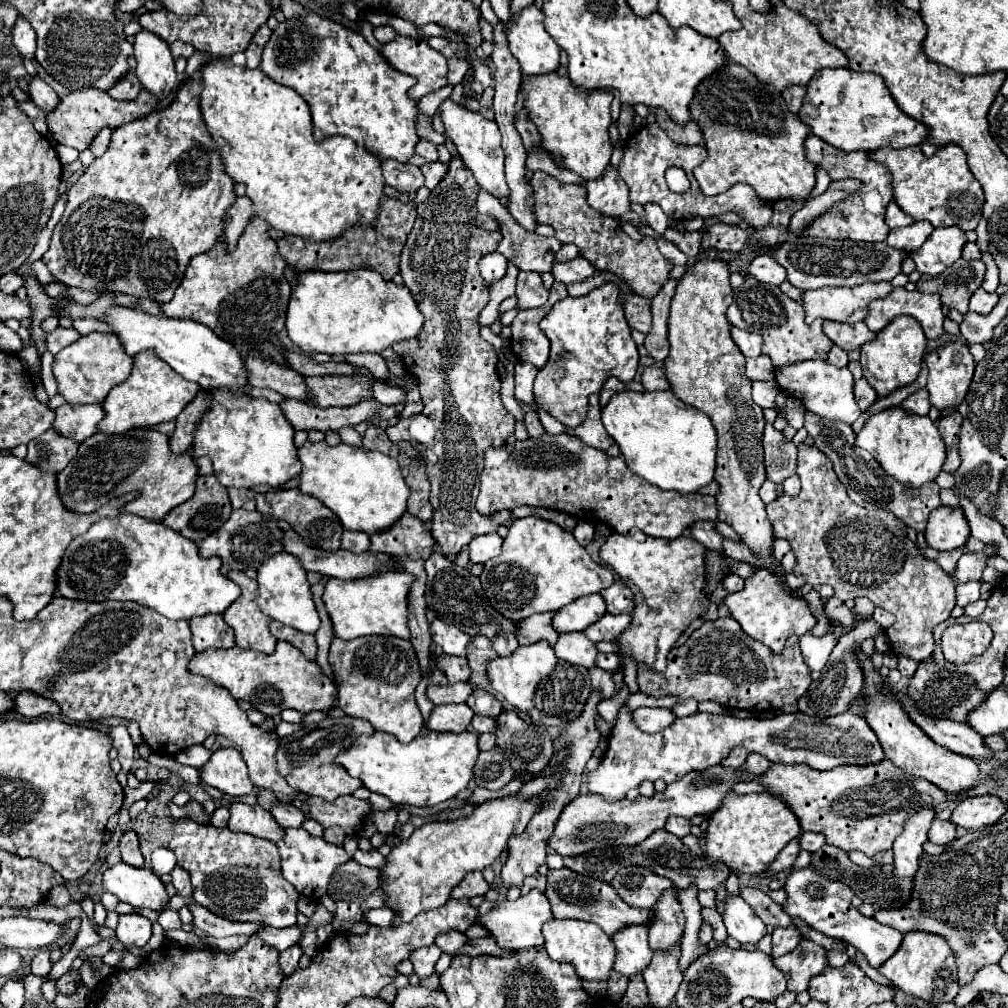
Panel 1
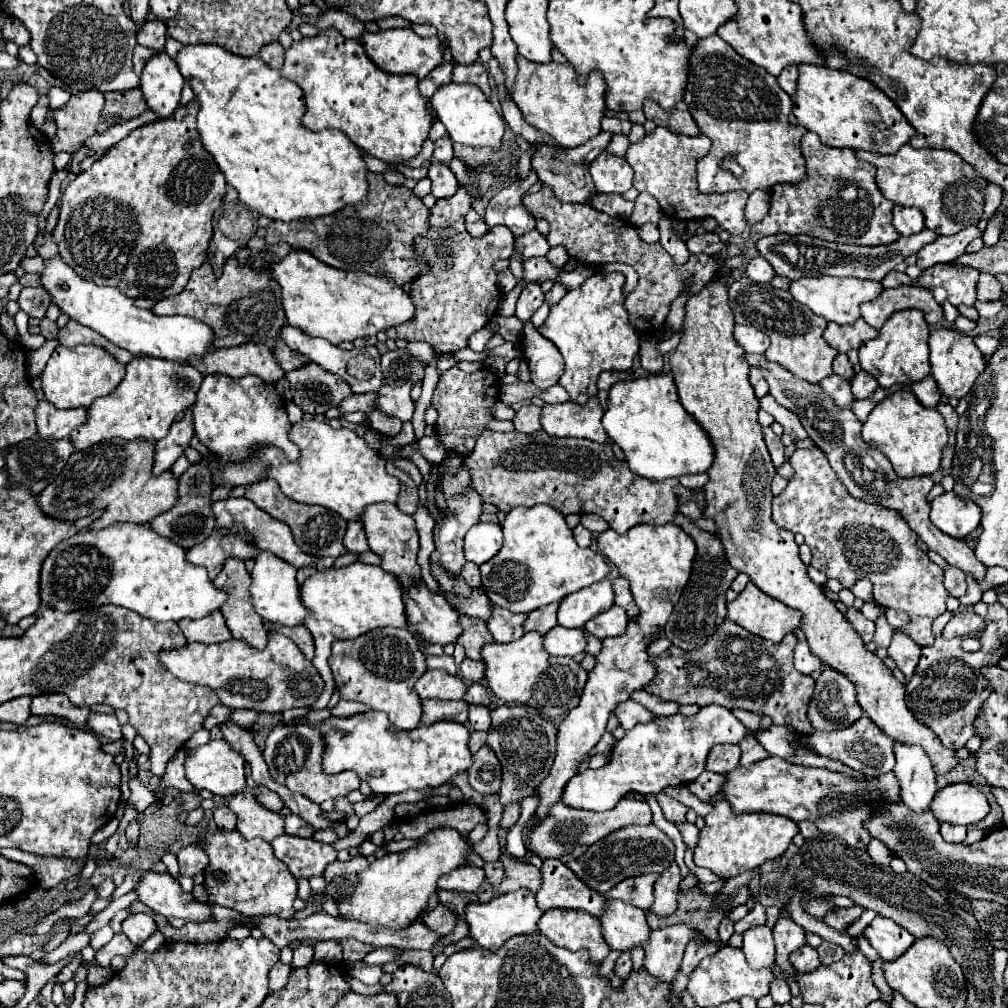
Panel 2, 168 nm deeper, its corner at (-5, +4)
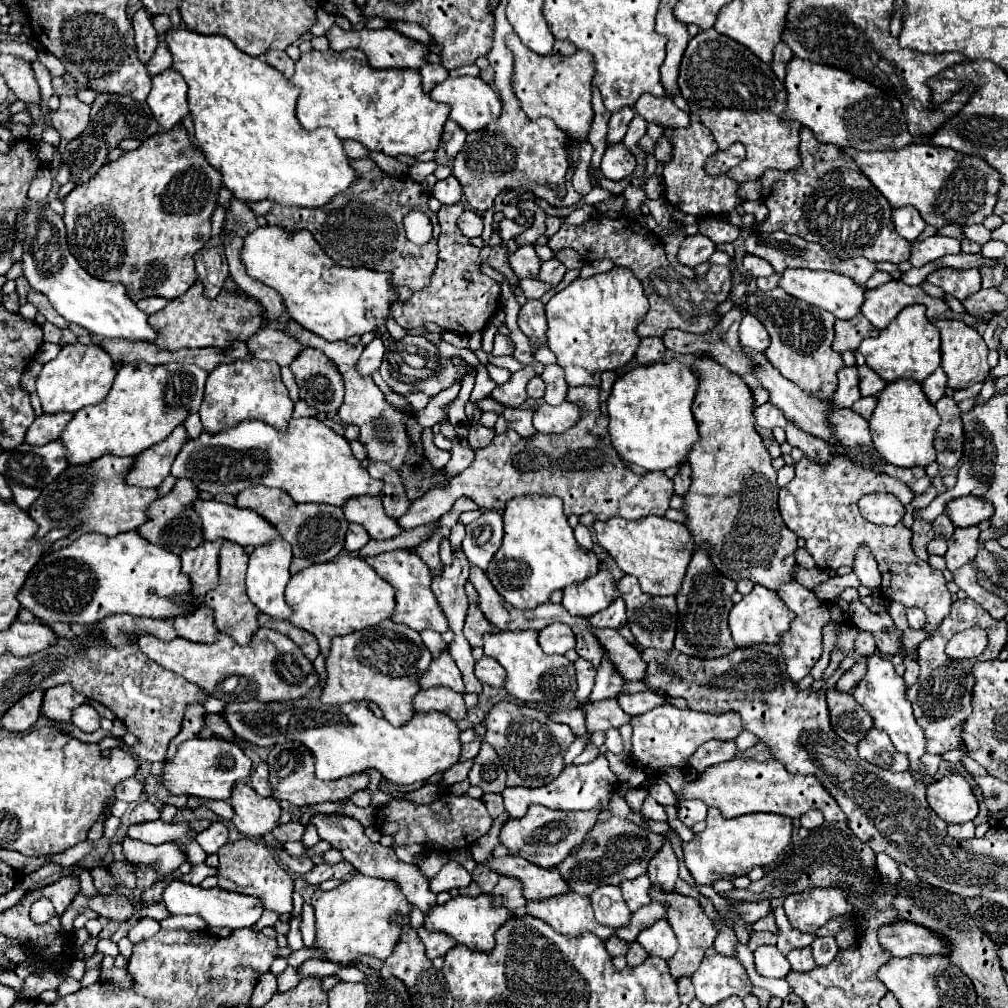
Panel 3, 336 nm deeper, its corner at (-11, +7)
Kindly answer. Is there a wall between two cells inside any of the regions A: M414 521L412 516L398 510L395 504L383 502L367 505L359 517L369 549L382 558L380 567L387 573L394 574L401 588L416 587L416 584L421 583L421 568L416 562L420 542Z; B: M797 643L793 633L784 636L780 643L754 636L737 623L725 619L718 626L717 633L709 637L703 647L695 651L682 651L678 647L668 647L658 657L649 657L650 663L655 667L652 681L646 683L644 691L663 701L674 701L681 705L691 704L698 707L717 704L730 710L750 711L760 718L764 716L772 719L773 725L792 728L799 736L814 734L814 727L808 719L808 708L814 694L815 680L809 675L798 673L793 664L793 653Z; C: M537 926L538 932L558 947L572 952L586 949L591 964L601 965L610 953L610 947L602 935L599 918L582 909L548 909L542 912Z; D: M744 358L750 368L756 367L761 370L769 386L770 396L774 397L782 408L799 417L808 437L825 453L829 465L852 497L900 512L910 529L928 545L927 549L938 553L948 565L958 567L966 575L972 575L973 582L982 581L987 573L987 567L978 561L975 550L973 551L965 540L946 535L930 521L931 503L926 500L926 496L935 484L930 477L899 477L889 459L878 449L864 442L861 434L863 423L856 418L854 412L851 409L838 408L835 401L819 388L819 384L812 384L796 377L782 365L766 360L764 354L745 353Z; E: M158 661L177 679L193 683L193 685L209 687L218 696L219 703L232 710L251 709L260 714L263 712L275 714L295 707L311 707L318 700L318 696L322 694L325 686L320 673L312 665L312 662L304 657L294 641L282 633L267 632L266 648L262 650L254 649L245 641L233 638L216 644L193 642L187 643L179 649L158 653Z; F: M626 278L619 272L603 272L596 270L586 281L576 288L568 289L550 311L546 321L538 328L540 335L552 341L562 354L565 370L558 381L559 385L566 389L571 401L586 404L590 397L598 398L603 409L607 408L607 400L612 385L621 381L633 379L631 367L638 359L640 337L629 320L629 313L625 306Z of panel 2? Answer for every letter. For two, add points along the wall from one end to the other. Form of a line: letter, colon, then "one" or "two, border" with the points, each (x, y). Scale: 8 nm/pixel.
A: one
B: one
C: one
D: one
E: one
F: two, border (629, 371), (603, 371), (595, 380), (597, 388), (595, 396)

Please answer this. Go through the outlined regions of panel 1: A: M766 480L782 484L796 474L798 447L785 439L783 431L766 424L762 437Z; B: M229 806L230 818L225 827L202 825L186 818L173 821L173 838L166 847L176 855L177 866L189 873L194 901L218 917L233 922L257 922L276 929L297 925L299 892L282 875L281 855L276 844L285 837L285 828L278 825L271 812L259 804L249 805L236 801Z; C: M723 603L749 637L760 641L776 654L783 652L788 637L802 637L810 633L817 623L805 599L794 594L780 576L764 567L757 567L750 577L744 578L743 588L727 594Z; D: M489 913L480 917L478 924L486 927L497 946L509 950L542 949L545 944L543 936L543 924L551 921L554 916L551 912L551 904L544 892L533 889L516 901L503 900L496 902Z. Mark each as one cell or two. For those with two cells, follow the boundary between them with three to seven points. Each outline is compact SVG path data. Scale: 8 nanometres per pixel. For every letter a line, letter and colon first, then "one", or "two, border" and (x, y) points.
A: one
B: two, border (227, 828), (233, 831), (247, 832), (250, 835), (271, 840), (275, 844)
C: one
D: one

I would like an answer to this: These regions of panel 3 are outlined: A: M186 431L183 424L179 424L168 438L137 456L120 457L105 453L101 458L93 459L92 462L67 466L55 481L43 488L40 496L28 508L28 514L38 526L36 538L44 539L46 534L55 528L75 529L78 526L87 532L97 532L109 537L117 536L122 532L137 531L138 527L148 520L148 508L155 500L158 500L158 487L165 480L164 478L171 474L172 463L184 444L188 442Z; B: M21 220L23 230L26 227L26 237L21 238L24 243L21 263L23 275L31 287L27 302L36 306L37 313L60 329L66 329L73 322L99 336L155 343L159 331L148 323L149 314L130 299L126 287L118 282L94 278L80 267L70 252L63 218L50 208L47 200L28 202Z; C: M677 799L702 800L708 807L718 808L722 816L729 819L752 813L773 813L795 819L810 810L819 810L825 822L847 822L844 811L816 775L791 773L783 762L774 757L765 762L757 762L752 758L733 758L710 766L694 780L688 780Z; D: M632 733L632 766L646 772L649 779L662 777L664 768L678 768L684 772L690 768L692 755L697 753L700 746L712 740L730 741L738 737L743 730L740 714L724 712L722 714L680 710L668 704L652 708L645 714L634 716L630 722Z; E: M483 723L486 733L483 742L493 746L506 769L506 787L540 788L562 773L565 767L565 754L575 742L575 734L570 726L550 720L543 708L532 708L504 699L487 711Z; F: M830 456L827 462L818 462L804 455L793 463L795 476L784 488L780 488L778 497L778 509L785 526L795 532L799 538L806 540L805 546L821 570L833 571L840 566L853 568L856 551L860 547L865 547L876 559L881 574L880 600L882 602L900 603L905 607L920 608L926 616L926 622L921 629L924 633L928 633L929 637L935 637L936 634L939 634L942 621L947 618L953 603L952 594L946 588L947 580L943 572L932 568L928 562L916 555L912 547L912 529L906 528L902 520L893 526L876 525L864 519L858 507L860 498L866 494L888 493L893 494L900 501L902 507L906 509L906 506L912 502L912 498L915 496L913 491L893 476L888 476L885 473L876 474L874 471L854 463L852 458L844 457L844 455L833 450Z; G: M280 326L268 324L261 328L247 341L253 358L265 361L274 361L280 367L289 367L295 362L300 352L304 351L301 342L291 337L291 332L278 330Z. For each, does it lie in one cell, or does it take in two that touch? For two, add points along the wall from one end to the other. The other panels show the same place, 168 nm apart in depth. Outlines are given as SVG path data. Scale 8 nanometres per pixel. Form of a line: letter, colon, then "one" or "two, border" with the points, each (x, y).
A: two, border (139, 455), (127, 472), (126, 481), (130, 484), (142, 487), (155, 487), (157, 489)
B: two, border (31, 289), (43, 293), (52, 307), (69, 322)
C: one
D: one
E: one
F: one
G: one

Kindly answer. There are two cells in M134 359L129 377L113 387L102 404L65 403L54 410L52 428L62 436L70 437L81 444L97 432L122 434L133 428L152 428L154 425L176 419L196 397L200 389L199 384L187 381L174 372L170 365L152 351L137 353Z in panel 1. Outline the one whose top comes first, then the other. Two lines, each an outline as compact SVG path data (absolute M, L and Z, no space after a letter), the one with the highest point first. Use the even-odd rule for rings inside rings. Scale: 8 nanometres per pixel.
M152 351L137 353L134 359L129 377L113 387L102 401L105 417L99 422L98 432L122 434L133 428L152 428L154 425L176 419L200 389L199 384L187 381L174 372L170 365Z
M65 403L57 407L54 413L52 428L80 444L98 432L99 422L105 417L102 404Z

